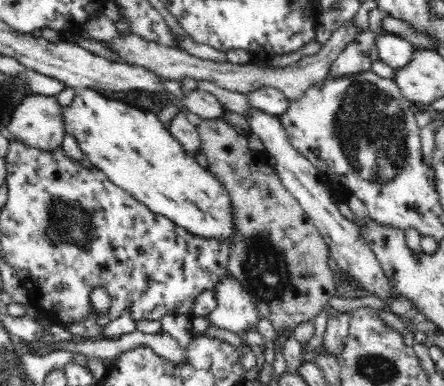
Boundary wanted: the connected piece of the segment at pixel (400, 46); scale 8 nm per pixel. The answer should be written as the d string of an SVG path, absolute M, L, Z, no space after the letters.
M385 33L377 35L376 50L379 59L394 70L403 69L413 62L415 46L404 40L402 36Z

